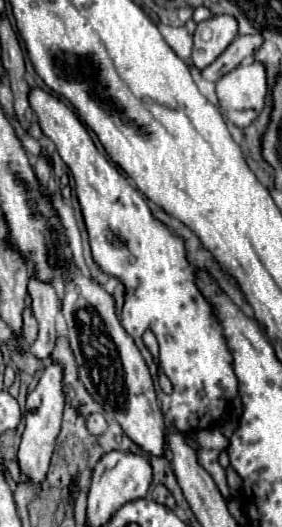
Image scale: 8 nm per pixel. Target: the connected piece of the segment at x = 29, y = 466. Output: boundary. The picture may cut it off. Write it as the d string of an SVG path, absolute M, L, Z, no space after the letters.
M50 363L36 387L28 393L26 399L26 429L22 435L22 443L18 449L18 463L22 473L26 473L32 481L42 481L46 469L50 465L50 457L54 451L56 435L60 433L62 425L62 411L64 411L64 367L60 363Z

